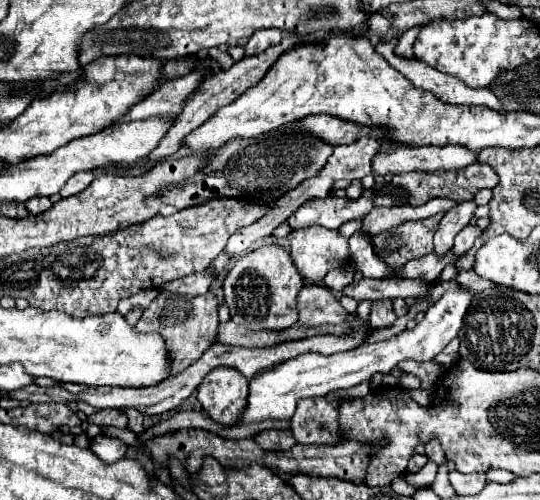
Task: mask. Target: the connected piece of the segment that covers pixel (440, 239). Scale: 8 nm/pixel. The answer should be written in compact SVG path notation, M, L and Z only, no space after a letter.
M467 201L467 203L459 203L455 209L451 209L451 211L447 211L443 215L443 219L441 219L439 227L437 227L437 233L433 237L433 243L435 243L435 251L433 253L437 253L437 255L443 257L445 253L451 251L455 235L465 225L469 225L469 221L471 221L471 217L475 213L475 207L477 205L473 201Z

